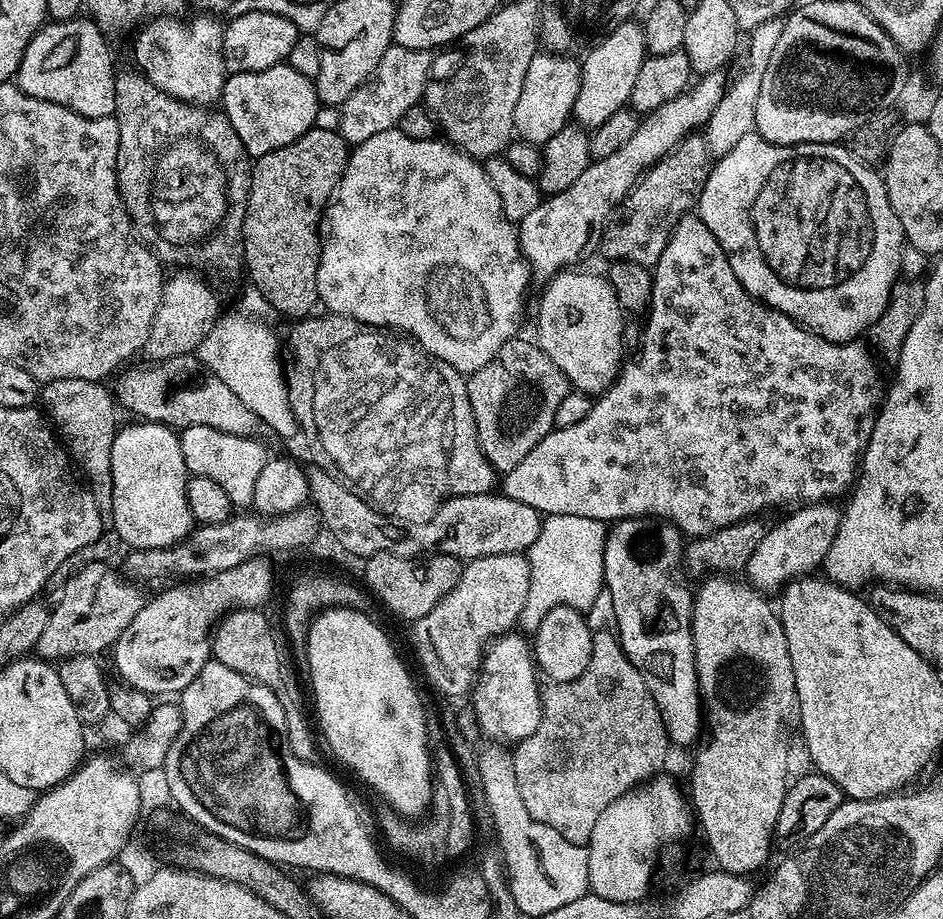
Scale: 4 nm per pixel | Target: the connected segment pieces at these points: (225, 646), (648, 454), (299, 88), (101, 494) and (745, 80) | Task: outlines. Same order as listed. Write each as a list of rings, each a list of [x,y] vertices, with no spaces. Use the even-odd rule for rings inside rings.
[[[237,608],[231,611],[216,624],[211,633],[211,655],[222,666],[230,666],[230,670],[240,672],[255,684],[266,686],[282,702],[286,714],[286,737],[290,750],[298,758],[315,761],[316,744],[312,741],[312,732],[308,729],[308,720],[304,717],[304,704],[296,693],[296,684],[288,677],[284,669],[284,656],[280,653],[280,644],[276,641],[276,632],[272,624],[255,608]]]
[[[689,214],[683,216],[683,218],[676,223],[675,230],[670,234],[670,242],[666,242],[666,250],[662,250],[662,258],[658,258],[658,262],[651,269],[651,274],[652,300],[648,303],[646,309],[648,325],[644,328],[644,337],[640,340],[640,353],[637,354],[636,360],[630,361],[629,364],[627,361],[627,363],[621,367],[615,382],[611,384],[605,392],[599,393],[598,399],[592,405],[590,414],[586,414],[586,418],[582,418],[582,422],[578,422],[574,426],[566,426],[565,428],[553,427],[552,431],[546,434],[546,438],[542,438],[542,442],[538,442],[538,446],[534,446],[534,450],[530,450],[530,454],[526,454],[526,458],[522,458],[522,462],[518,462],[518,466],[514,466],[514,470],[503,473],[503,495],[514,498],[514,502],[526,502],[526,506],[534,506],[534,510],[538,510],[544,516],[553,516],[554,514],[578,514],[578,518],[594,518],[595,520],[602,520],[605,522],[631,520],[634,516],[668,520],[674,526],[678,526],[685,537],[688,538],[710,536],[713,532],[720,532],[726,526],[736,524],[739,520],[759,517],[761,515],[759,512],[762,511],[763,508],[780,508],[783,504],[792,504],[788,506],[819,504],[821,502],[835,501],[837,499],[835,496],[842,495],[841,497],[843,497],[845,493],[849,491],[850,485],[855,481],[858,475],[860,462],[864,459],[864,451],[870,442],[870,434],[874,430],[877,411],[882,404],[882,388],[880,392],[879,368],[881,365],[878,363],[873,349],[869,347],[863,339],[848,340],[844,344],[830,342],[826,338],[814,334],[808,328],[802,327],[798,322],[794,322],[786,314],[782,314],[778,310],[769,308],[768,305],[762,304],[760,301],[754,299],[753,296],[744,289],[742,282],[738,282],[738,278],[734,274],[734,269],[730,266],[730,262],[726,258],[726,254],[718,242],[718,238],[714,238],[714,234],[710,234],[706,222],[702,222],[699,215]]]
[[[286,62],[257,72],[231,73],[224,81],[219,103],[230,126],[234,126],[234,134],[238,134],[252,158],[270,154],[270,150],[290,146],[290,142],[302,138],[315,125],[316,111],[322,106],[316,97],[315,83]]]
[[[58,378],[47,381],[41,387],[38,400],[51,427],[58,433],[63,447],[82,476],[84,471],[83,479],[86,481],[86,487],[94,498],[94,506],[98,506],[98,518],[102,518],[102,526],[108,530],[112,528],[110,446],[118,431],[118,423],[116,424],[118,405],[113,393],[109,389],[107,392],[104,386],[98,380]]]
[[[777,18],[768,22],[762,22],[757,28],[751,29],[748,40],[748,53],[744,56],[744,65],[740,68],[740,73],[736,77],[731,77],[730,83],[725,87],[722,102],[714,106],[710,114],[708,123],[702,129],[704,141],[708,143],[709,153],[713,157],[725,156],[730,150],[734,150],[734,145],[746,134],[754,131],[756,126],[756,111],[758,110],[758,90],[762,90],[762,74],[766,74],[766,62],[770,62],[770,54],[782,38],[784,20]]]

